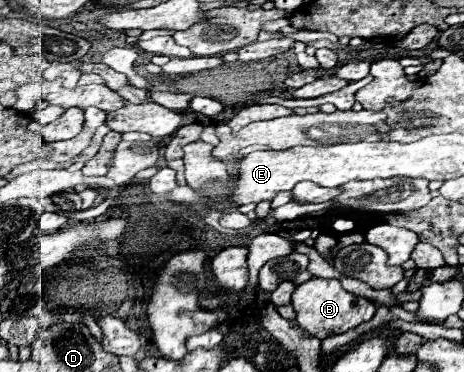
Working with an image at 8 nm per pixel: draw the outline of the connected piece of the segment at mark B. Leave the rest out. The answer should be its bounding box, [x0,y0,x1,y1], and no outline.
[291,276,377,340]

